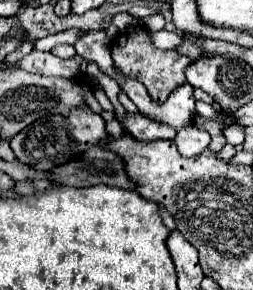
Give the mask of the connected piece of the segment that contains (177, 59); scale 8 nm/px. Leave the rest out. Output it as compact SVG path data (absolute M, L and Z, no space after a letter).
M129 30L125 34L119 34L111 46L111 54L113 54L115 66L119 66L127 78L143 82L149 96L155 102L165 102L175 88L187 82L183 70L185 66L189 66L191 60L185 56L179 56L173 50L157 50L149 40L147 30Z

